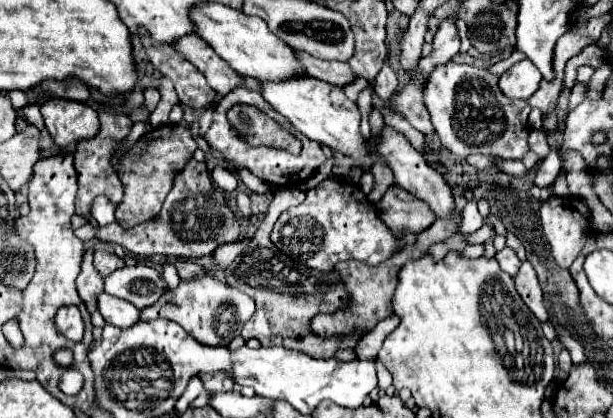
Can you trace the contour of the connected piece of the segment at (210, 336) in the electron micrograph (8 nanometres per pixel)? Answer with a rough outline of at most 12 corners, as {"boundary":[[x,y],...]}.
{"boundary":[[211,274],[181,282],[143,320],[167,318],[201,344],[227,346],[253,298]]}

